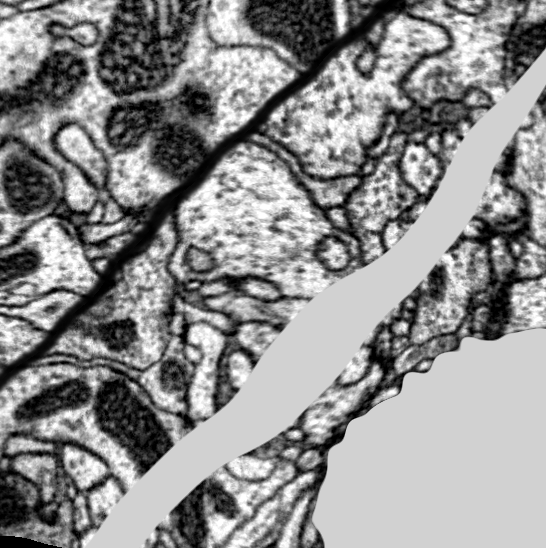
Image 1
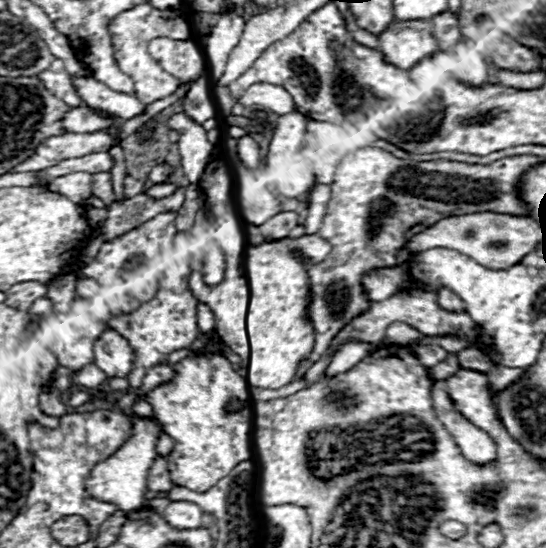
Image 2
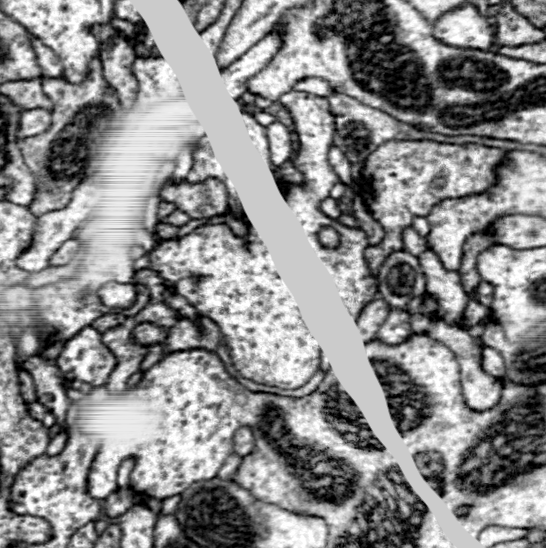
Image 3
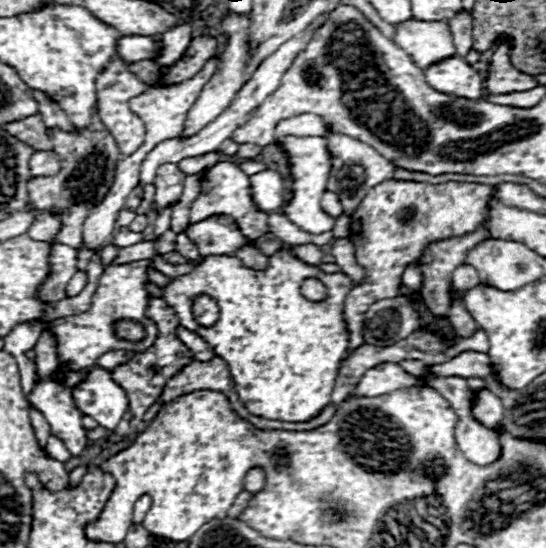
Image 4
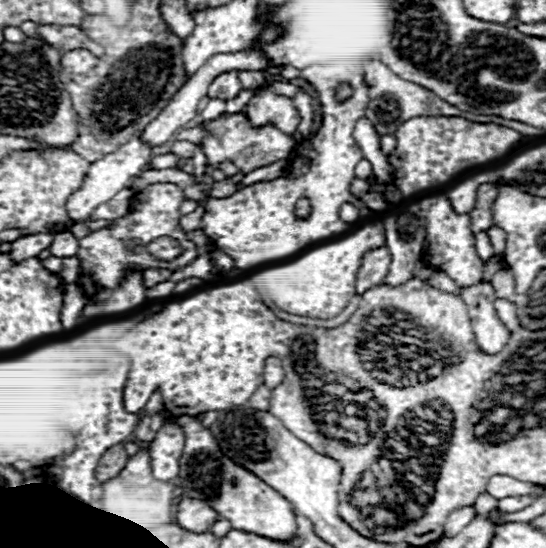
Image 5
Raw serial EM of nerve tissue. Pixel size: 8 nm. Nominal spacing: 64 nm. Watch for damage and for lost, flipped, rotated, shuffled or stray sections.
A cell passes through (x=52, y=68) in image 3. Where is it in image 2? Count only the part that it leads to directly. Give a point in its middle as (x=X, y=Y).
(x=96, y=96)

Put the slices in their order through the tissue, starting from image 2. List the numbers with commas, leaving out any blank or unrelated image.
2, 1, 4, 3, 5

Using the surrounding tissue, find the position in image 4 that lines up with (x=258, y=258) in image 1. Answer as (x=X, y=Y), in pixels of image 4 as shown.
(x=264, y=297)

